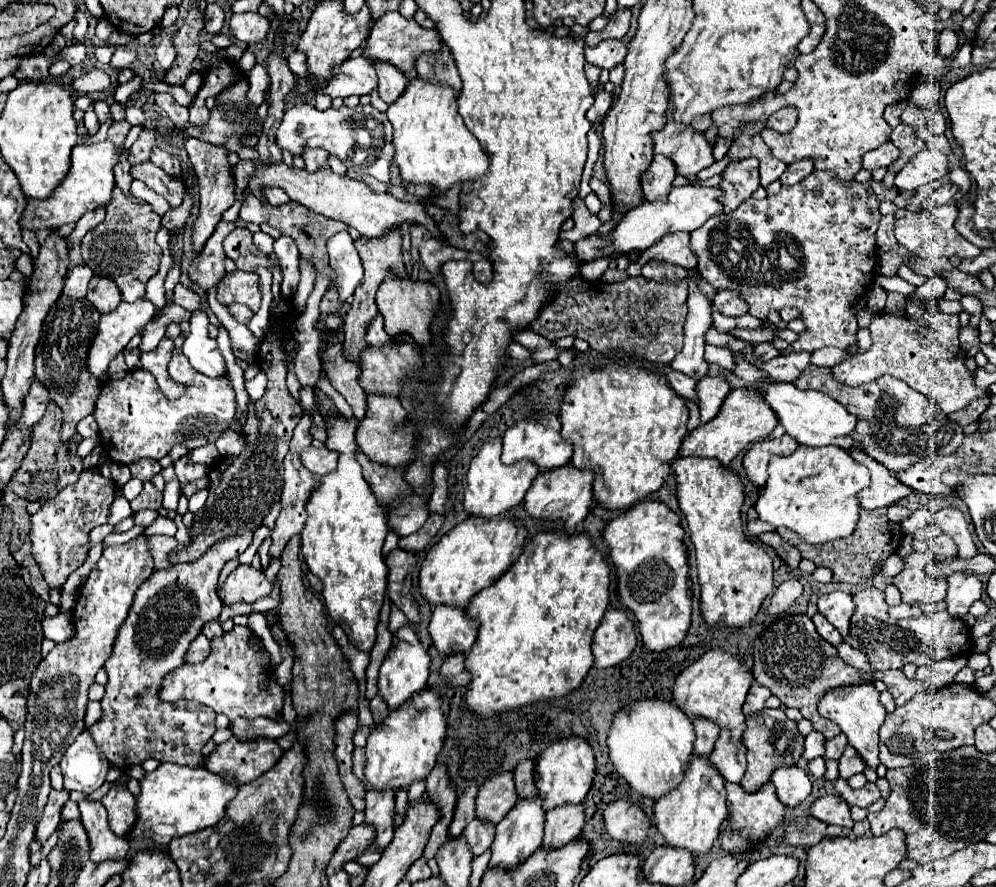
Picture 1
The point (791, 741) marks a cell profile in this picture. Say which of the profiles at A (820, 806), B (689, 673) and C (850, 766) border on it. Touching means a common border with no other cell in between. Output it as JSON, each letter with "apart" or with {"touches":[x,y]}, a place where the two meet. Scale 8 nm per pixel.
{"A":"apart","B":{"touches":[745,726]},"C":"apart"}

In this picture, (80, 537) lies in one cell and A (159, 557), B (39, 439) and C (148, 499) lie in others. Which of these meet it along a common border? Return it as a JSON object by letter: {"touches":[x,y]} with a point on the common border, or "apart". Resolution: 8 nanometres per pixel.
{"A":"apart","B":{"touches":[64,487]},"C":"apart"}

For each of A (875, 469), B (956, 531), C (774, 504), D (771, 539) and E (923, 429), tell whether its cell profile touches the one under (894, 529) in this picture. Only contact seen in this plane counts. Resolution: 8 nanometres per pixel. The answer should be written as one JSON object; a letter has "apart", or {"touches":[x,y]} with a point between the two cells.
{"A":{"touches":[874,508]},"B":"apart","C":{"touches":[820,543]},"D":{"touches":[789,543]},"E":"apart"}

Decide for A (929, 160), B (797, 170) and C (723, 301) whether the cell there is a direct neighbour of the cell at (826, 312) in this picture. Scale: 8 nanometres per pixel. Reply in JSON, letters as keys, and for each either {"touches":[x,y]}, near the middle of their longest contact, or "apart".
{"A":{"touches":[896,188]},"B":{"touches":[800,181]},"C":{"touches":[739,295]}}

